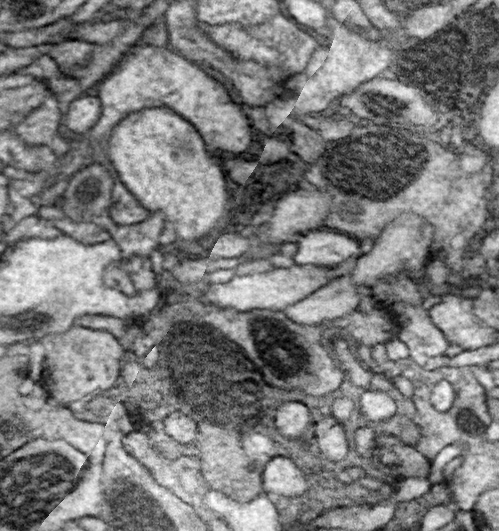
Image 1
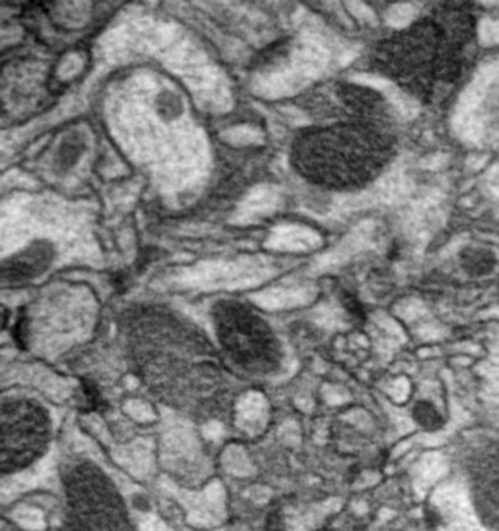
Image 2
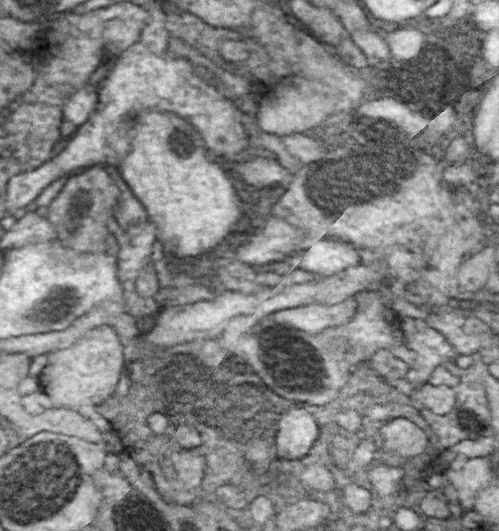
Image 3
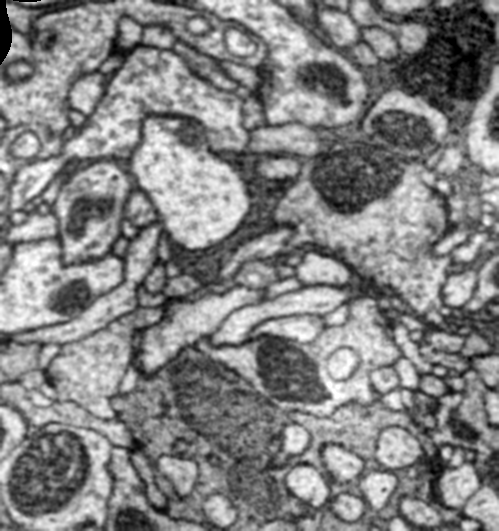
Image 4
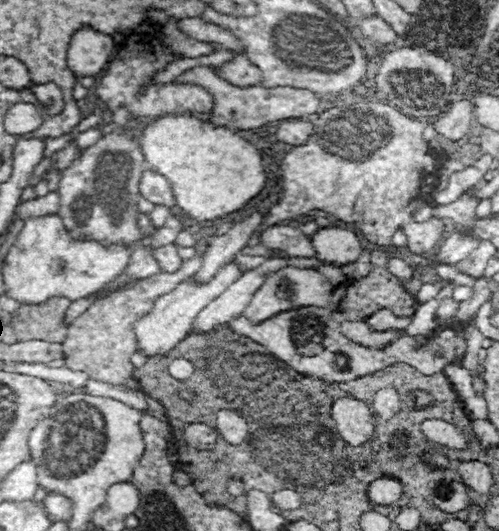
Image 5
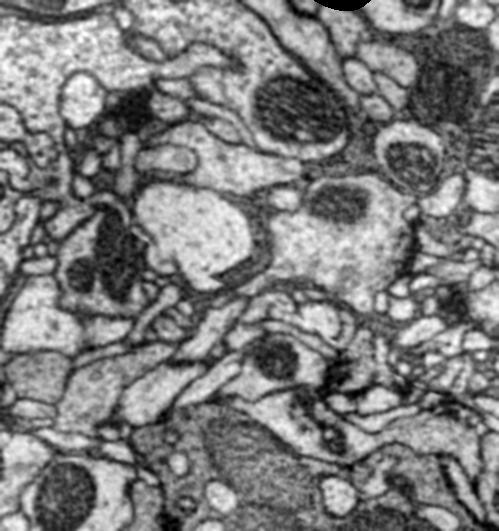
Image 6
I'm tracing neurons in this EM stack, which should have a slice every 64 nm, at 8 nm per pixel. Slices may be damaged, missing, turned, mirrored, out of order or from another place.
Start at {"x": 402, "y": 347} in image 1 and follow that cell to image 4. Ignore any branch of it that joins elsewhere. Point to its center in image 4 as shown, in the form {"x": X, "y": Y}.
{"x": 410, "y": 379}

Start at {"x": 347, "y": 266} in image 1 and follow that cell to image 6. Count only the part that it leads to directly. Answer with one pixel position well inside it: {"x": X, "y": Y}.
{"x": 242, "y": 335}

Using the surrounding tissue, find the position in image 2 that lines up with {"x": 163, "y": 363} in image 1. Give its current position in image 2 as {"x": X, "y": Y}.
{"x": 123, "y": 342}

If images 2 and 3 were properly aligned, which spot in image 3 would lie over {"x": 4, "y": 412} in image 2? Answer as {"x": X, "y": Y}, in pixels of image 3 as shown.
{"x": 32, "y": 459}

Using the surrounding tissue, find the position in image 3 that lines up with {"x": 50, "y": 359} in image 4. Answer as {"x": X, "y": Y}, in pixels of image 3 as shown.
{"x": 42, "y": 367}

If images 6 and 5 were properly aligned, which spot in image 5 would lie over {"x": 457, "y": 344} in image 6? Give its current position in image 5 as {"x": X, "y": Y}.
{"x": 478, "y": 269}

